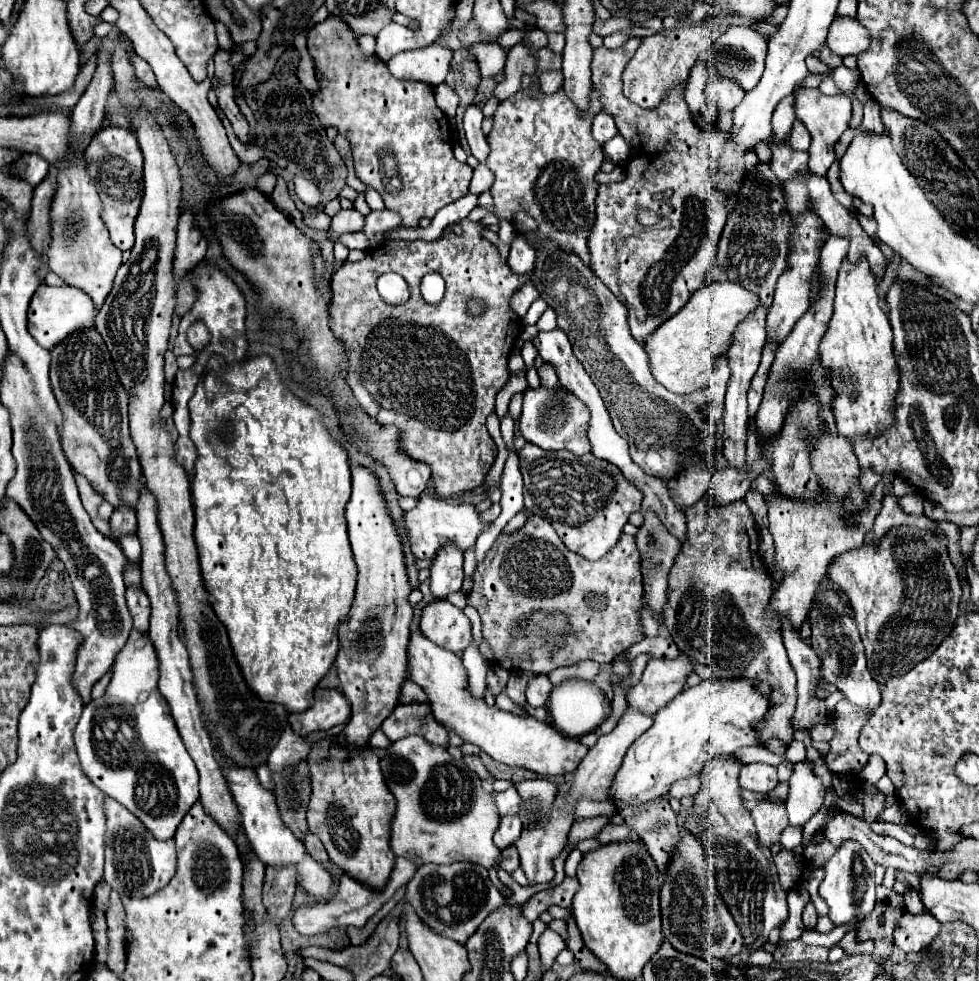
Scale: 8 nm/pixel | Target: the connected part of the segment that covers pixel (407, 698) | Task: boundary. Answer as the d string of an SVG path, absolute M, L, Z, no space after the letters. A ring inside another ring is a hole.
M405 679L399 691L399 703L429 703L429 699L427 693L415 681Z

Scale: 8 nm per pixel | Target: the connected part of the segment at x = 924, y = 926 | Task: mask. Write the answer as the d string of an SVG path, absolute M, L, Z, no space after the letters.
M927 911L919 913L919 915L905 913L905 917L899 919L899 923L895 927L893 939L901 951L919 953L921 949L929 947L935 941L939 931L941 931L941 923L931 913L927 913Z

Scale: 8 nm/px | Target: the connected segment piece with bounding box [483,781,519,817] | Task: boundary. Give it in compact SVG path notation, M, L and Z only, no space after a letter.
M485 781L485 783L483 783L483 789L485 789L487 793L491 793L495 805L497 805L499 817L517 815L517 811L519 811L519 795L517 795L517 791L515 791L513 787L507 789L507 791L503 791L503 793L497 793L497 791L493 791L493 785Z

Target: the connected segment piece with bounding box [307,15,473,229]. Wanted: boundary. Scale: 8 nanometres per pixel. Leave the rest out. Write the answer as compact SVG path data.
M331 15L309 31L307 49L315 59L315 69L327 79L327 83L323 81L319 85L319 93L313 97L317 117L323 121L323 127L333 125L341 135L349 139L357 177L379 191L379 195L385 201L385 209L391 209L401 215L401 227L415 229L423 217L433 219L441 207L469 193L469 181L473 169L455 159L451 147L451 127L443 111L437 109L435 105L431 85L393 77L377 55L363 59L361 53L357 51L357 37L351 33L351 29L347 29L347 25L343 25L343 21Z

